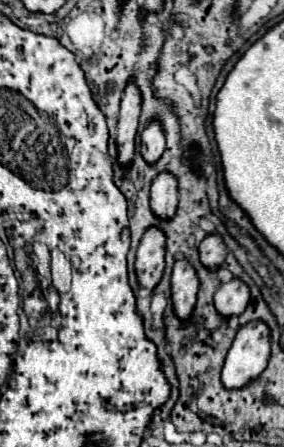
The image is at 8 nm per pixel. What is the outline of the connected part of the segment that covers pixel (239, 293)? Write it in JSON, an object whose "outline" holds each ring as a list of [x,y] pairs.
{"outline":[[[239,278],[221,284],[215,292],[215,308],[219,310],[219,314],[223,314],[223,318],[243,314],[247,304],[249,304],[249,288]]]}

